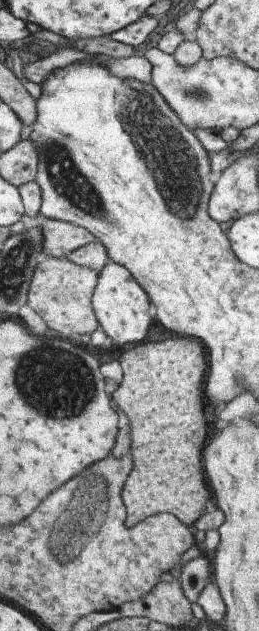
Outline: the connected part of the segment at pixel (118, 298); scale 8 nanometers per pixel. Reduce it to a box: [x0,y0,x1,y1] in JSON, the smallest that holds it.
[92,260,153,346]

